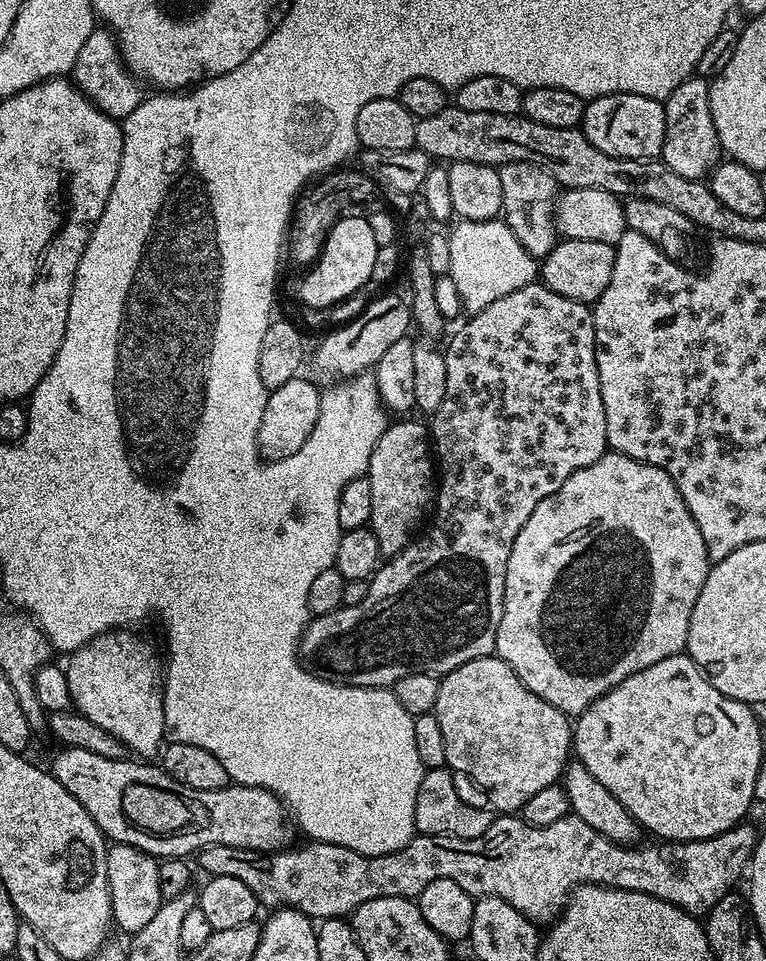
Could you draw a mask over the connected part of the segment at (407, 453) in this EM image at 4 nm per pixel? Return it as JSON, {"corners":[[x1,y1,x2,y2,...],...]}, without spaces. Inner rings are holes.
{"corners":[[400,418,397,422,389,423,388,429,378,438,374,446,374,454,370,454,368,463,367,477,370,482,371,509,368,524,372,533,378,538,380,555,384,558,391,558,408,544,413,543,417,535,416,527,424,520,424,515,429,515,430,509,434,504,434,449,430,443,430,432,412,418]]}

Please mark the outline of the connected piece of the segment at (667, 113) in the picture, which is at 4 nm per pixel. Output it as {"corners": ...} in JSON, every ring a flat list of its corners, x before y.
{"corners":[[693,74,663,101,664,145,660,156,664,164,670,166,674,174,682,174,682,178,704,180,722,160,722,149,714,130,714,118,710,114,708,86,709,81,704,76]]}

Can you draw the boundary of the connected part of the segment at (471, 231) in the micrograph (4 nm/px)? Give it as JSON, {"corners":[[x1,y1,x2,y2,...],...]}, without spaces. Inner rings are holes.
{"corners":[[461,219,459,223,460,225,450,232,451,271,456,277,458,294,469,313,486,310,490,302,498,302,498,298,506,294,514,294,514,290,522,290,522,286,537,279,537,257,530,255,524,249,522,242,518,242,514,230,510,230,510,226,504,223,503,219]]}

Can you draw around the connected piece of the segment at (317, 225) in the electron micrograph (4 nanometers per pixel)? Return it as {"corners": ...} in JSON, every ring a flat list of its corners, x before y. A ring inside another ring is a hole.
{"corners":[[333,170,323,178,317,179,297,199,290,221,290,248,300,260,315,261,320,255,322,238,327,236,330,229,336,224,341,216,349,211,351,204,360,204,363,200,371,198,378,192,376,184,368,175,360,170,344,172,345,170]]}

